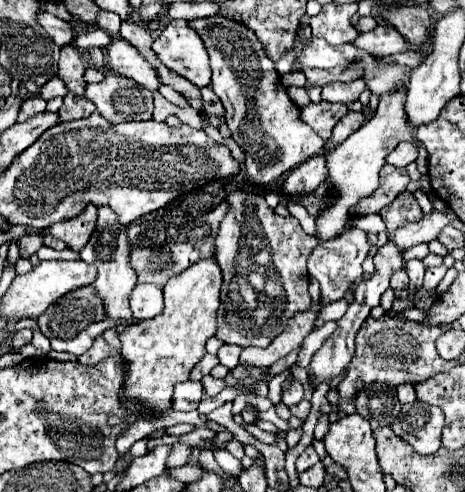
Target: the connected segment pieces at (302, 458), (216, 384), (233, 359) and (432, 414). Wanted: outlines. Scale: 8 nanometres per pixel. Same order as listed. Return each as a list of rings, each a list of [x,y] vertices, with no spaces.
[[[310,444],[310,446],[298,456],[298,460],[296,460],[296,470],[298,470],[298,472],[304,472],[304,470],[308,470],[312,464],[316,464],[316,462],[320,462],[320,458],[318,458],[314,446]]]
[[[204,376],[202,384],[204,384],[204,390],[208,392],[208,396],[216,396],[218,392],[222,392],[226,388],[224,380],[214,380],[212,376]]]
[[[224,344],[220,350],[218,350],[218,358],[220,358],[220,364],[224,364],[226,368],[236,368],[238,366],[238,356],[240,356],[240,346],[228,346]]]
[[[424,402],[404,404],[392,430],[406,440],[418,454],[434,454],[442,446],[444,412]]]

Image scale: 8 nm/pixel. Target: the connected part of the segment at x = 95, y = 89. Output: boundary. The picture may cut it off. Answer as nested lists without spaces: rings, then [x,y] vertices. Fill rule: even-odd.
[[[108,74],[102,82],[98,82],[98,84],[88,84],[84,96],[96,104],[96,110],[98,110],[108,122],[152,120],[152,110],[154,110],[152,102],[154,102],[154,96],[152,96],[152,92],[148,92],[148,90],[142,88],[140,84],[136,84],[136,80],[132,80],[132,78],[124,78],[124,76],[118,76],[118,74]]]

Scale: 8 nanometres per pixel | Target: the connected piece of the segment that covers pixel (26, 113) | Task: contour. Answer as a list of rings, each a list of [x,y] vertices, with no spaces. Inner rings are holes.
[[[30,98],[30,100],[24,100],[22,106],[20,106],[20,112],[18,112],[18,122],[24,122],[28,120],[30,116],[34,114],[40,114],[46,110],[46,100],[42,98]]]

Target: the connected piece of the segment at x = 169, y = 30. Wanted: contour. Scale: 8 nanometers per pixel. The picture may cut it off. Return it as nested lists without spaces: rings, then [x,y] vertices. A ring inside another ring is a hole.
[[[172,20],[154,40],[152,50],[166,68],[184,76],[198,88],[210,84],[208,52],[200,36],[188,28],[186,20]]]

